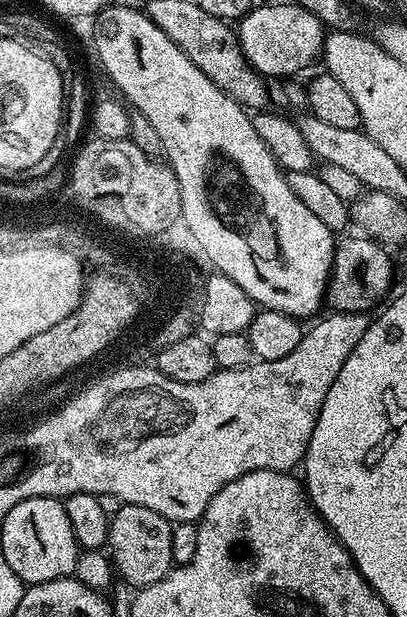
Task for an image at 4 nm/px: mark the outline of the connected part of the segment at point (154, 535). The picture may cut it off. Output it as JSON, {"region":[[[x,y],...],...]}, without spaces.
{"region":[[[120,503],[117,508],[117,511],[113,510],[111,512],[108,520],[108,541],[106,544],[107,550],[110,552],[115,574],[119,578],[121,575],[129,583],[127,586],[132,589],[149,587],[154,585],[154,581],[162,581],[162,577],[166,577],[166,573],[171,571],[174,566],[172,550],[170,549],[173,524],[169,523],[166,517],[154,513],[154,509],[146,509],[142,505]]]}

